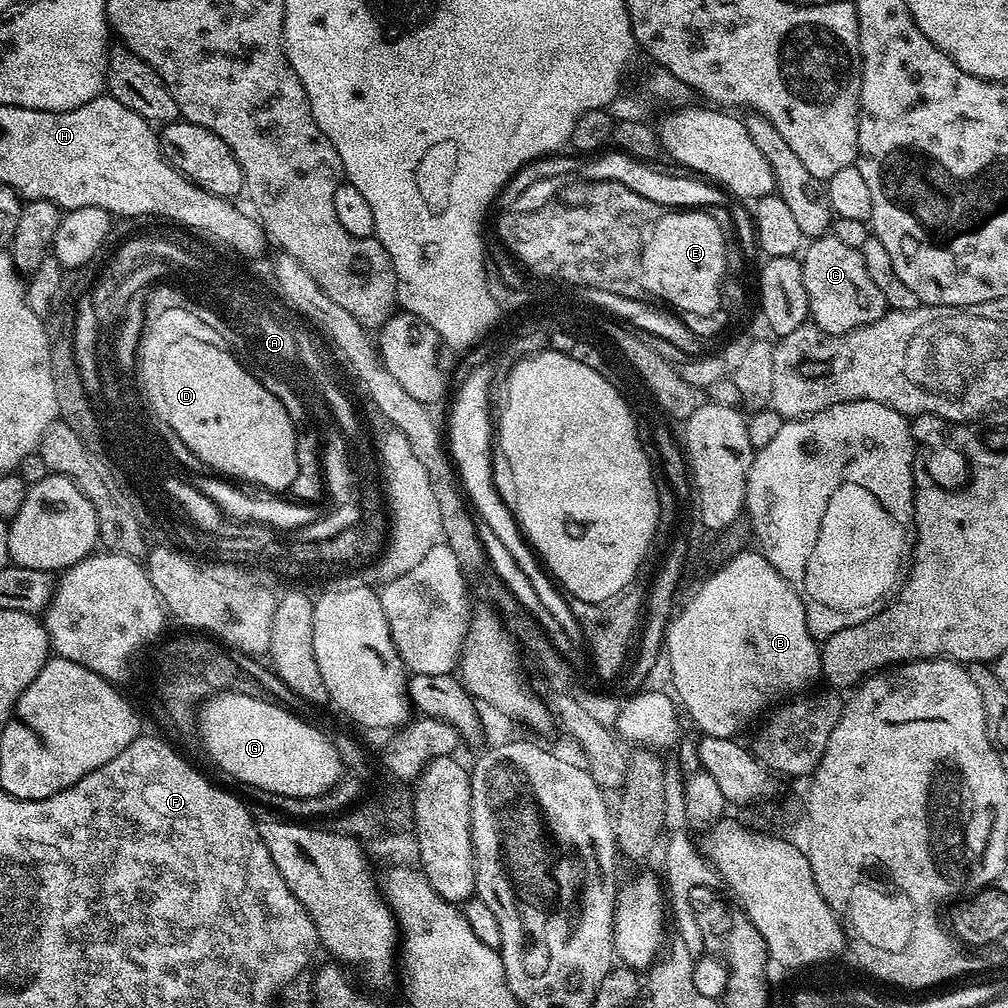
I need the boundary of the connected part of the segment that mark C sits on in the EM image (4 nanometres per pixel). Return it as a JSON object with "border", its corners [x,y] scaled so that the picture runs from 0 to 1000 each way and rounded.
{"border":[[[824,232],[809,235],[797,247],[794,267],[800,280],[802,312],[805,320],[814,329],[830,333],[859,323],[877,313],[879,303],[875,288],[867,284],[867,276],[863,276],[863,268],[859,268],[859,260],[855,260],[855,252],[851,246],[838,244]]]}

